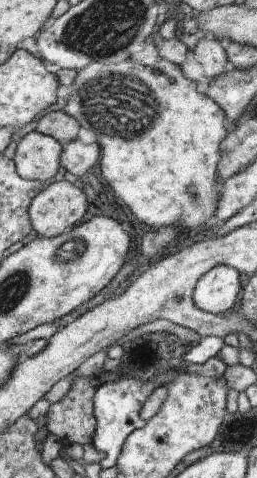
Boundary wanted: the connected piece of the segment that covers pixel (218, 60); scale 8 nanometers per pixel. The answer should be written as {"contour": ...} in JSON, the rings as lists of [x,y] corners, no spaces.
{"contour":[[[207,33],[204,39],[199,39],[192,53],[205,72],[204,78],[211,79],[218,74],[227,72],[226,52],[220,41],[212,34]]]}

